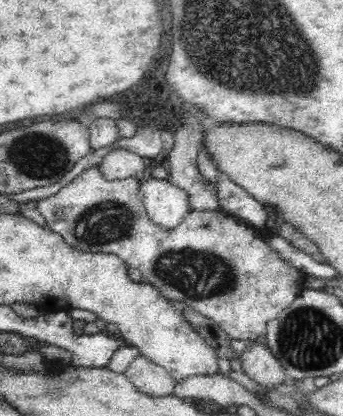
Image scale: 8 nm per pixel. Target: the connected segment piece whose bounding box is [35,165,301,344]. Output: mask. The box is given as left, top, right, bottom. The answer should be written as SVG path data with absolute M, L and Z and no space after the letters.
M94 165L92 168L84 170L82 174L79 174L74 180L71 180L64 188L55 192L52 196L36 201L36 208L42 215L42 218L46 220L46 226L48 226L52 232L59 234L66 241L66 244L82 252L103 252L118 256L127 266L138 269L143 276L143 282L148 282L153 287L156 287L160 295L177 305L188 306L196 312L203 314L205 317L212 319L216 324L219 324L219 327L226 332L234 344L242 340L247 342L254 341L261 334L265 334L269 320L274 320L287 306L290 306L293 300L301 293L300 282L298 282L298 280L300 280L300 271L280 258L280 255L278 255L274 249L270 248L270 245L268 245L264 239L260 237L256 238L251 226L243 224L229 214L221 214L221 212L216 209L190 212L178 226L171 229L163 229L155 225L145 212L146 208L142 203L142 198L140 198L139 183L136 176L120 180L106 180L101 175L99 165Z

